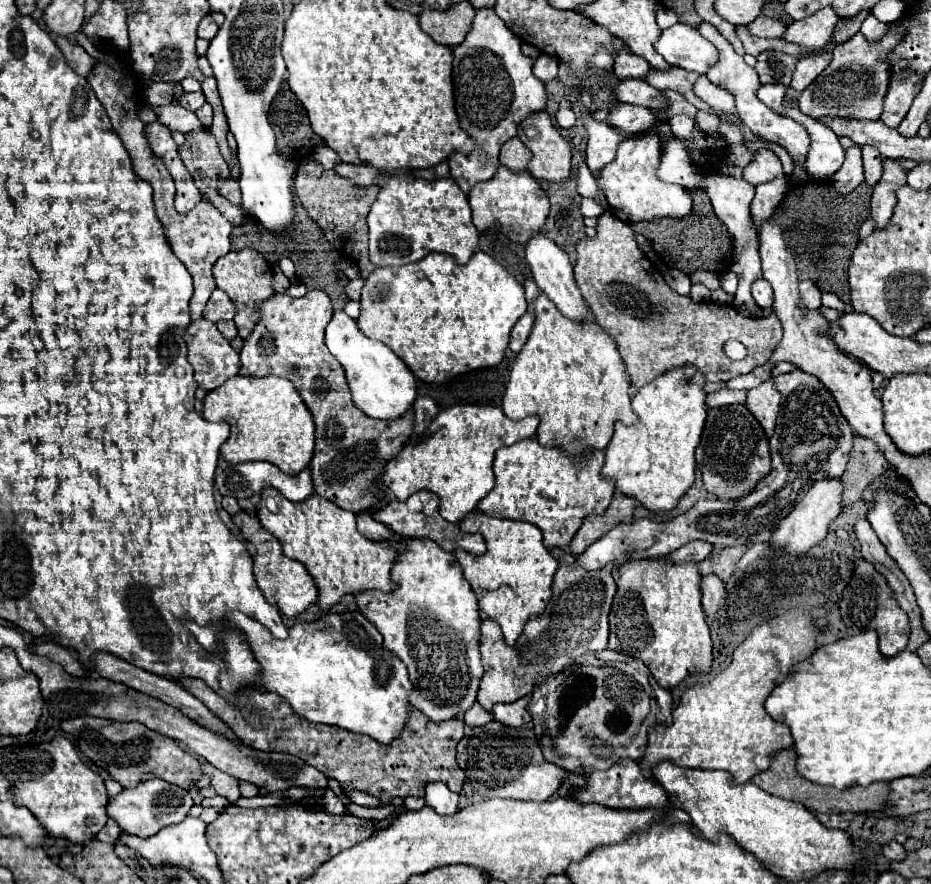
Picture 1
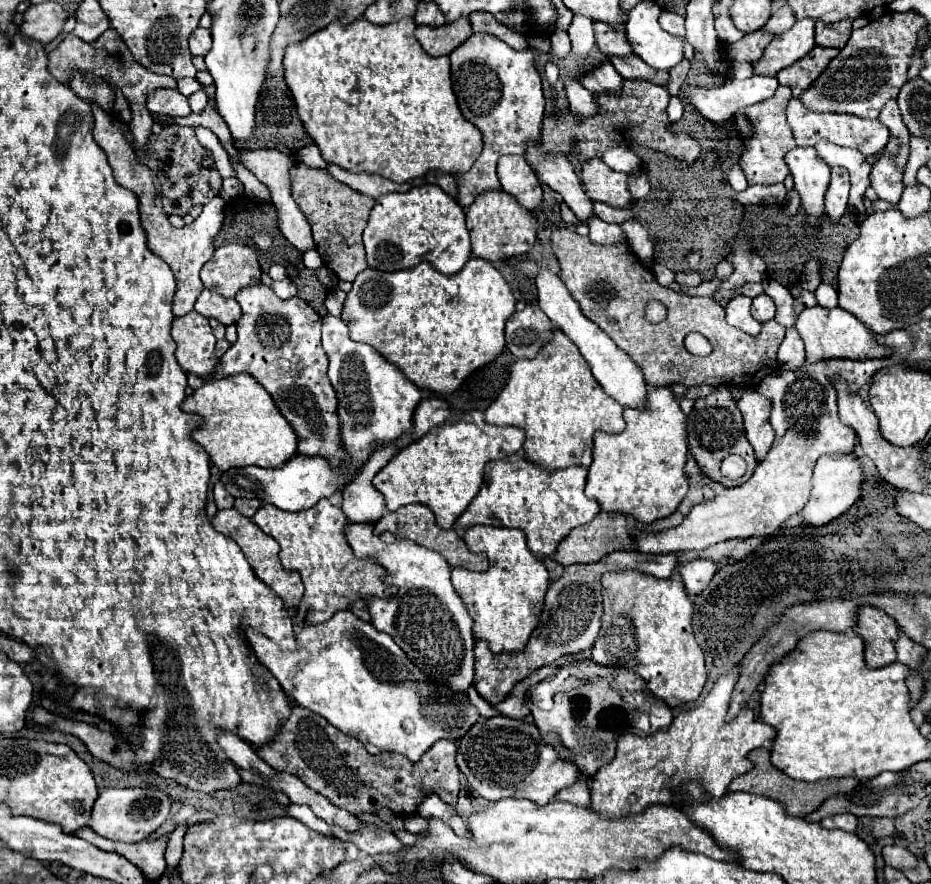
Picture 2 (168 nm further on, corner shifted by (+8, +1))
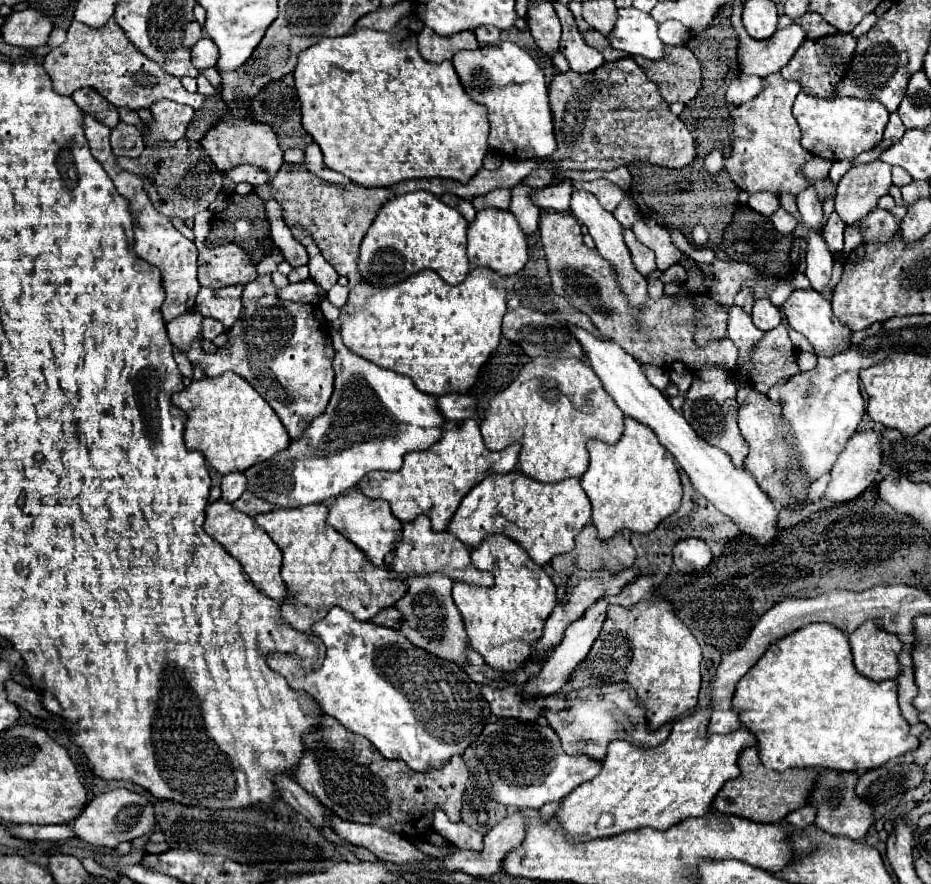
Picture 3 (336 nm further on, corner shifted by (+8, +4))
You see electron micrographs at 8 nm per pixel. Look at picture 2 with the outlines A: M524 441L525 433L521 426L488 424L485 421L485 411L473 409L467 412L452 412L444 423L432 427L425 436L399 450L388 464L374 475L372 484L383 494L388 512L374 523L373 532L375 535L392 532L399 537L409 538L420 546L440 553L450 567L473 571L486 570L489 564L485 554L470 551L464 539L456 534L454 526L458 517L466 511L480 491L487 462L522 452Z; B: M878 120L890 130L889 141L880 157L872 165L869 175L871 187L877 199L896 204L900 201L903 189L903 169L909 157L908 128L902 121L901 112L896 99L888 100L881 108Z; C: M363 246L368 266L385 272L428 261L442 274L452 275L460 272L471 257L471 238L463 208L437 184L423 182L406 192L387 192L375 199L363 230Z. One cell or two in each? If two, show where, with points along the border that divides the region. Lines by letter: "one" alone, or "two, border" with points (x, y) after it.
A: two, border (388, 512), (401, 505), (419, 502), (434, 514), (440, 527), (453, 528)
B: two, border (891, 135), (894, 134), (898, 138), (900, 148), (896, 154), (896, 162), (901, 170)
C: one

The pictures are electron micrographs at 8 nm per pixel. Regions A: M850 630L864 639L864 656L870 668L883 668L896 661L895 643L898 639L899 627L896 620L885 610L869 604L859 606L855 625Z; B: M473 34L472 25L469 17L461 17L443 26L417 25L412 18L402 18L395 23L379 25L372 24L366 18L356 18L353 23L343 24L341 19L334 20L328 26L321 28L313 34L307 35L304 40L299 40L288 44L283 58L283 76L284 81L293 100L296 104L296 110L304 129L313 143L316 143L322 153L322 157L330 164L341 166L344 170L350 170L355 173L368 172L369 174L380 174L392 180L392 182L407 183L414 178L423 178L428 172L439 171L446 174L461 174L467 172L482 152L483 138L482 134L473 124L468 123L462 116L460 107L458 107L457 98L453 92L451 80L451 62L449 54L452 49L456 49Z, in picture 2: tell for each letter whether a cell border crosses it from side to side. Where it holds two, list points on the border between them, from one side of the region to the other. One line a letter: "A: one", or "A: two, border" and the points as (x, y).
A: one
B: two, border (417, 25), (413, 29), (413, 34), (425, 51), (435, 56), (448, 55)

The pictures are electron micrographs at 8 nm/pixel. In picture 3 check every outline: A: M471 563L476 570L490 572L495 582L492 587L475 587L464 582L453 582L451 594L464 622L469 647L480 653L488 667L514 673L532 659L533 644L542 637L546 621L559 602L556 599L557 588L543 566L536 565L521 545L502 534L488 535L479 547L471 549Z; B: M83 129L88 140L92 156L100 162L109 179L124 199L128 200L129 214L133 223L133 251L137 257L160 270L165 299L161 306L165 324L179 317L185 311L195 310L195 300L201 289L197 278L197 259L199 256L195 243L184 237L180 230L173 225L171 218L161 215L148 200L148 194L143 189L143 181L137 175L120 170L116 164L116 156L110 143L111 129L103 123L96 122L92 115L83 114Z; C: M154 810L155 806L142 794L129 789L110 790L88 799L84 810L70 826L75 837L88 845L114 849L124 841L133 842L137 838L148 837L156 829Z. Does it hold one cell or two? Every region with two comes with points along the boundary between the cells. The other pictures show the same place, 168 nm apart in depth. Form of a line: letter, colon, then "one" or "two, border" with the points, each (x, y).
A: one
B: one
C: one

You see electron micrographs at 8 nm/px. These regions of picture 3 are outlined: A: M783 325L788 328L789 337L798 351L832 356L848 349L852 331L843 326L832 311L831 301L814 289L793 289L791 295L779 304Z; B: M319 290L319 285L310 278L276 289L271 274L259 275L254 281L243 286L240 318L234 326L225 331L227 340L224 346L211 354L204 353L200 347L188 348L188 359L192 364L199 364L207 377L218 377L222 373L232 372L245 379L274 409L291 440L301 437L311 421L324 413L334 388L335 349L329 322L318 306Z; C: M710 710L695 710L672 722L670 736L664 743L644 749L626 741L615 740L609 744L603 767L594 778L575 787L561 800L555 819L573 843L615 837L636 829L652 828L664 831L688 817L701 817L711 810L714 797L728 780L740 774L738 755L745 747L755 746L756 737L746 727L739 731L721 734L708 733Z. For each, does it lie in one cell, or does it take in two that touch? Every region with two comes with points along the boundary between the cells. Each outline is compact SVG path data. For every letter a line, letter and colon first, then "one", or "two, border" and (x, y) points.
A: two, border (783, 318), (792, 329), (796, 330), (812, 346), (815, 353)
B: two, border (276, 289), (276, 294), (284, 300), (310, 302), (317, 305)
C: one

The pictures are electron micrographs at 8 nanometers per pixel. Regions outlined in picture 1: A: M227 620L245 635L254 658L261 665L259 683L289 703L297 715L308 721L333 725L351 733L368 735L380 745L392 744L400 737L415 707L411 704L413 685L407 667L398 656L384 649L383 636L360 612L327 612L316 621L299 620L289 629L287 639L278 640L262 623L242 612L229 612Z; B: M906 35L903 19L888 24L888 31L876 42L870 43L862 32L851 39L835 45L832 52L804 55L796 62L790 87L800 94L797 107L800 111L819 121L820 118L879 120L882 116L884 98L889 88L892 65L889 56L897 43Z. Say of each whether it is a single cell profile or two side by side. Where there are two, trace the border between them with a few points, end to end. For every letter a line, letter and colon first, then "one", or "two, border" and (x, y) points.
A: one
B: two, border (832, 52), (828, 64), (809, 85), (799, 92)

